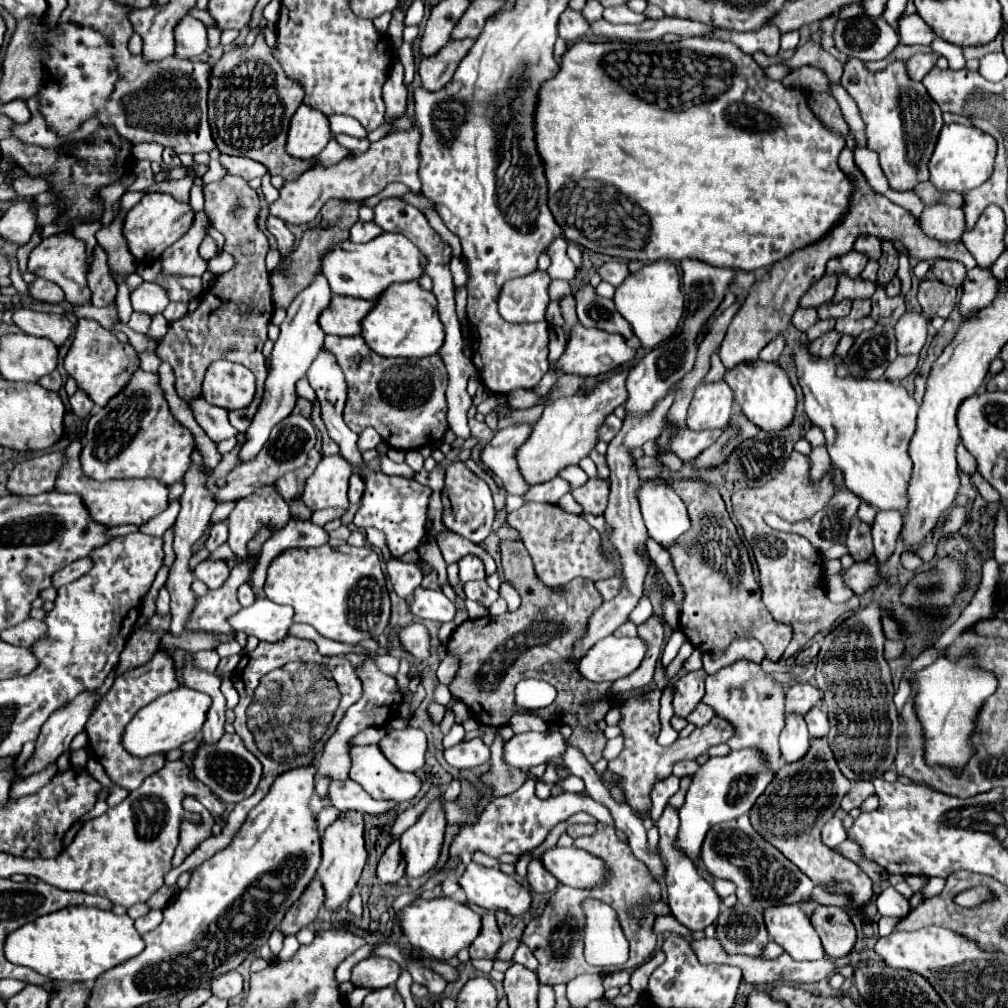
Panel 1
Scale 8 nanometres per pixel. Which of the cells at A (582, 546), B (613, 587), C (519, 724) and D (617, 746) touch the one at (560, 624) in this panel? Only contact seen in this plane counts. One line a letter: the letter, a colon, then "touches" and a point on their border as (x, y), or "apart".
A: touches (533, 565)
B: touches (599, 591)
C: touches (543, 719)
D: touches (603, 748)

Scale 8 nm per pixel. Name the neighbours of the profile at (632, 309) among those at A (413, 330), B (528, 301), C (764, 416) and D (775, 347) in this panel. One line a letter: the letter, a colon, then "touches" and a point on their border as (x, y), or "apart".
A: apart
B: apart
C: apart
D: apart

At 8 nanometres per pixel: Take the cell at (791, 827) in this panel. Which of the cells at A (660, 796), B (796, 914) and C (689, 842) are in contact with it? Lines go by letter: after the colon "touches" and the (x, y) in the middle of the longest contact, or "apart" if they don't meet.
A: apart
B: apart
C: touches (760, 795)

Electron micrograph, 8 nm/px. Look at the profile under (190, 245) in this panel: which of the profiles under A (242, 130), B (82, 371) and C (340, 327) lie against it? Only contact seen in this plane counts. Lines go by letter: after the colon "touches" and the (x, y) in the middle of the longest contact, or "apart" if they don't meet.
A: apart
B: apart
C: apart

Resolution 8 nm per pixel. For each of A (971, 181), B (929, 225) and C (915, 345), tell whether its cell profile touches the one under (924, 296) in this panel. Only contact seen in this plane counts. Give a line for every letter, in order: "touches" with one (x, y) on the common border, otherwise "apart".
A: apart
B: apart
C: touches (923, 312)

